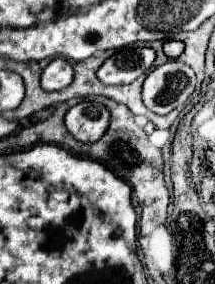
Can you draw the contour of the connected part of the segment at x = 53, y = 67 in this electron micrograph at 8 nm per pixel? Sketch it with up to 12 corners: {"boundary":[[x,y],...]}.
{"boundary":[[61,58],[41,74],[43,90],[63,90],[73,80],[73,66]]}

